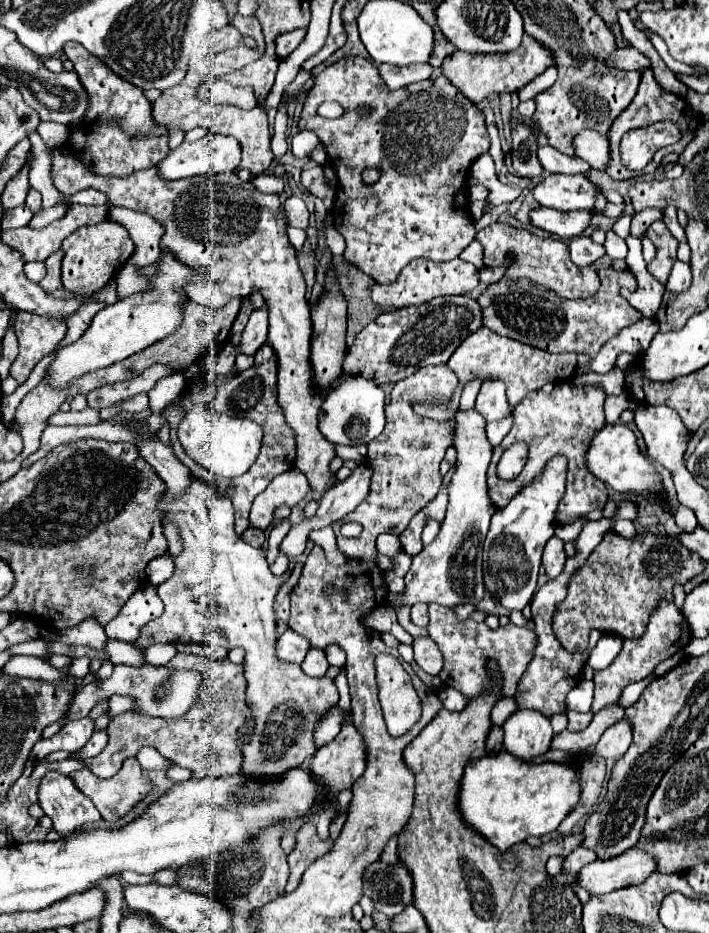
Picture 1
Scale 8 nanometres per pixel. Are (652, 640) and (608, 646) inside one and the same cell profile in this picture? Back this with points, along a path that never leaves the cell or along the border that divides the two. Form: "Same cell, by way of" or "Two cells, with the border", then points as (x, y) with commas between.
Two cells, with the border (594, 672), (607, 669), (613, 663), (621, 652), (623, 640)

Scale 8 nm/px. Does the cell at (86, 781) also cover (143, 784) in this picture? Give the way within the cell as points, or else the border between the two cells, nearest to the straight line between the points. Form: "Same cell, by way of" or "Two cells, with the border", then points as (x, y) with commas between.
Same cell, by way of (115, 788)

